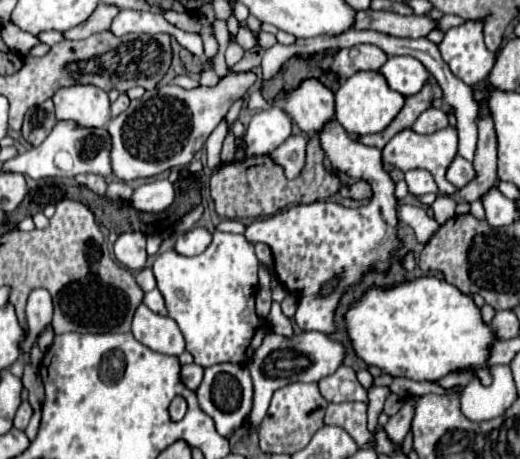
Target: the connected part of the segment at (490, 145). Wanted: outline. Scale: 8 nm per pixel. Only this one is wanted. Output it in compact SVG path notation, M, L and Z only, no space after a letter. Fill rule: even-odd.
M482 108L478 114L478 150L474 158L474 168L476 180L460 188L460 196L466 202L480 200L480 196L496 182L496 132L492 116L482 114Z

